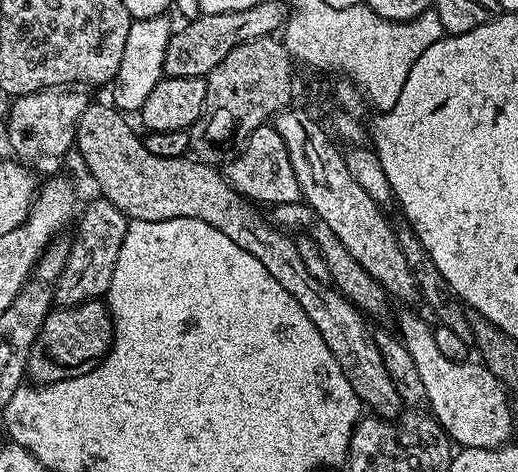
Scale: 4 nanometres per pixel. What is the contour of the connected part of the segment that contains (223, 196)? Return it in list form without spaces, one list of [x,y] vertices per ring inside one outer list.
[[[87,102],[86,112],[80,117],[76,132],[76,151],[82,154],[82,159],[86,162],[86,167],[90,170],[90,175],[94,178],[94,183],[99,187],[101,198],[107,199],[123,212],[128,220],[136,221],[168,221],[176,217],[192,217],[200,221],[208,221],[224,237],[232,237],[240,249],[252,253],[276,281],[280,281],[283,289],[288,289],[292,297],[308,313],[308,321],[316,325],[316,333],[324,337],[324,345],[332,349],[332,357],[336,357],[336,365],[344,369],[344,377],[348,377],[348,385],[356,393],[356,397],[367,408],[370,407],[375,416],[383,419],[397,420],[403,414],[404,407],[402,400],[396,393],[396,388],[392,385],[392,378],[389,377],[388,370],[384,367],[384,358],[374,340],[374,331],[368,322],[367,316],[353,306],[333,286],[321,283],[313,274],[311,268],[304,265],[304,257],[300,257],[300,249],[293,238],[289,239],[285,230],[279,229],[269,218],[267,220],[261,215],[259,208],[250,200],[245,199],[227,180],[225,174],[217,166],[195,161],[190,157],[181,159],[168,159],[156,157],[153,153],[148,153],[145,142],[126,124],[127,116],[119,111],[117,107],[106,103]]]

